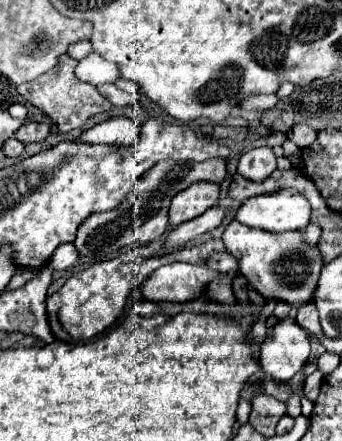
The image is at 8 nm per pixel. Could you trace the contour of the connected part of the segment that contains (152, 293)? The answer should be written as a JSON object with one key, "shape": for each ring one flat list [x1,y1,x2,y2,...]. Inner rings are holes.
{"shape":[[174,262,156,268,142,284,142,294,150,302,188,302,216,276,218,272,212,272,208,266]]}

